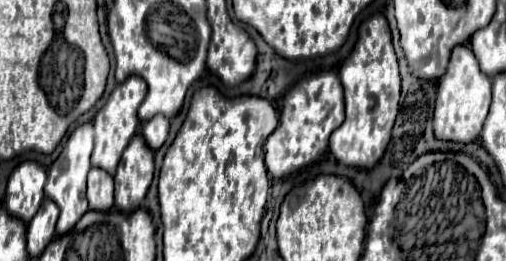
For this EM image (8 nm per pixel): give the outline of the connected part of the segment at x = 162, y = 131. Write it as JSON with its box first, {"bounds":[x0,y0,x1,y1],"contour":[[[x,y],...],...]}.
{"bounds":[141,116,169,152],"contour":[[[155,116],[155,118],[151,118],[151,122],[145,122],[145,124],[143,124],[141,134],[143,134],[145,144],[155,152],[155,150],[159,150],[159,148],[165,144],[165,140],[167,140],[169,120],[163,118],[163,116]]]}

